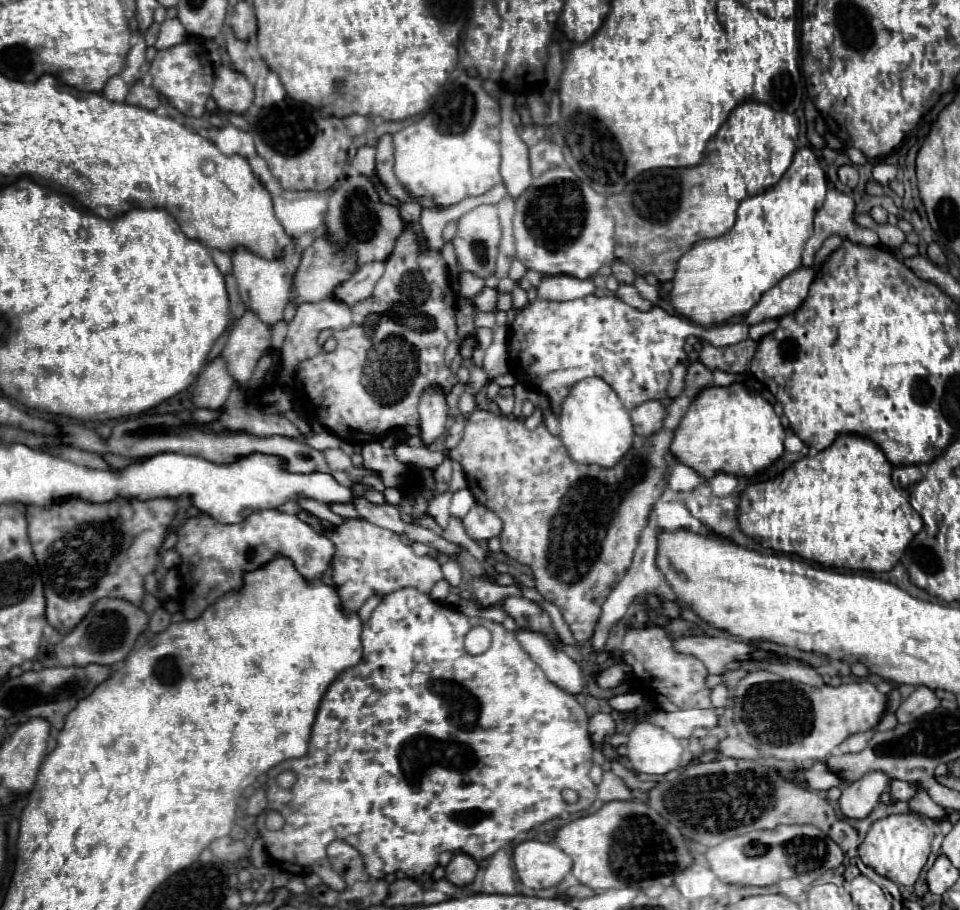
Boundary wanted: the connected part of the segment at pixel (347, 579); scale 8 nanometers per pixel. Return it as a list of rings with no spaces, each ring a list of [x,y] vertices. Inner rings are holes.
[[[347,518],[345,524],[337,526],[335,532],[325,532],[335,544],[335,576],[341,606],[345,612],[359,610],[365,600],[373,594],[385,596],[401,588],[417,588],[429,594],[435,582],[443,578],[439,562],[429,556],[417,556],[413,548],[403,538],[391,530],[379,528],[367,520]]]

